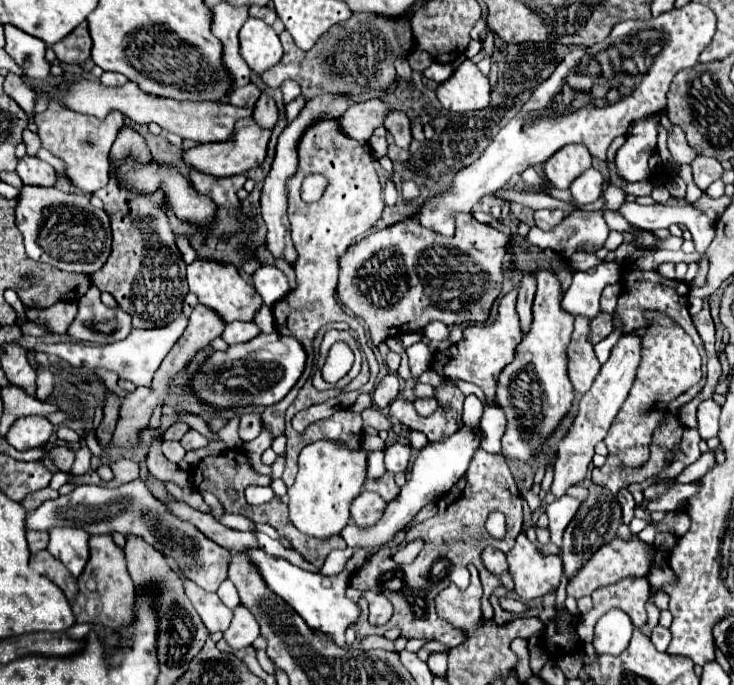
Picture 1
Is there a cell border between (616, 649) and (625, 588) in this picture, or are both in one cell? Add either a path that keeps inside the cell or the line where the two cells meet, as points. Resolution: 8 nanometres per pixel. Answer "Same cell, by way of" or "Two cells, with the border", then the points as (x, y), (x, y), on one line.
Two cells, with the border (593, 644), (593, 632), (595, 632), (598, 619), (613, 608), (625, 611), (632, 618), (635, 628)

